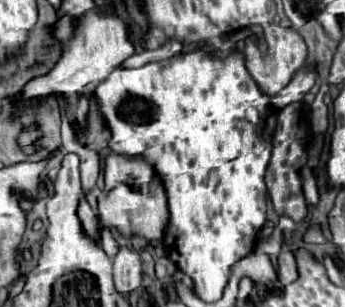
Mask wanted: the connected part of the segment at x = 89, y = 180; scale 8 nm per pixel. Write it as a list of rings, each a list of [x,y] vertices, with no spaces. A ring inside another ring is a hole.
[[[85,146],[77,148],[77,154],[81,156],[81,186],[83,186],[83,192],[87,192],[97,182],[97,176],[101,170],[101,156],[99,152],[89,150]]]

